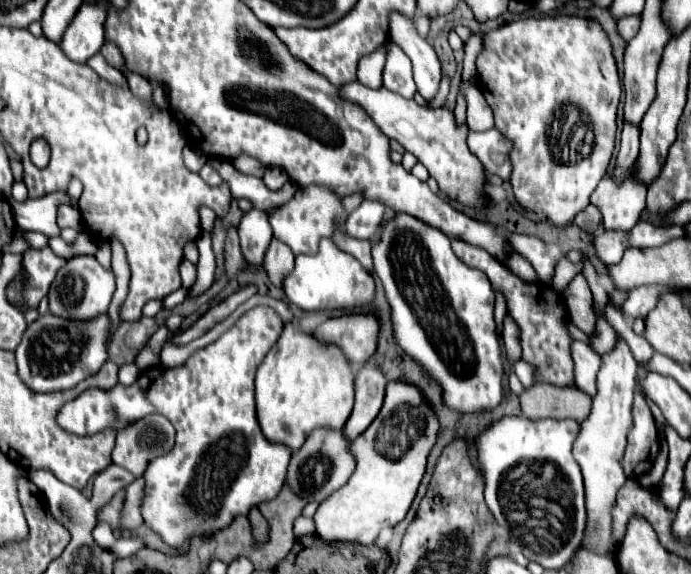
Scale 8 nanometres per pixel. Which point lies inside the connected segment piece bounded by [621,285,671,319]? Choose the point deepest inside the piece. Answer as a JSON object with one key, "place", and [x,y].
{"place":[642,299]}

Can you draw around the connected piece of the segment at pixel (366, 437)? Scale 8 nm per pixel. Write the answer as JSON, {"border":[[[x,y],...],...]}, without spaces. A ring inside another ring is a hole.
{"border":[[[399,381],[389,383],[379,415],[369,429],[349,445],[357,461],[353,475],[319,505],[313,517],[317,537],[323,541],[373,545],[383,527],[393,527],[403,521],[425,473],[437,429],[437,419],[417,387]],[[383,429],[387,435],[379,435]]]}

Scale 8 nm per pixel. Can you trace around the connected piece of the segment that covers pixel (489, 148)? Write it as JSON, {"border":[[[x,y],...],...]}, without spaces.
{"border":[[[489,129],[483,133],[469,131],[467,137],[469,149],[479,157],[479,161],[485,165],[487,173],[499,175],[501,179],[509,181],[509,173],[513,173],[513,167],[509,165],[509,141],[497,133],[497,129]]]}

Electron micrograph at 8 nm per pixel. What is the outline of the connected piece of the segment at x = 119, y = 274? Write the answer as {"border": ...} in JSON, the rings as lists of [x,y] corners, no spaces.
{"border":[[[111,239],[111,251],[113,251],[111,267],[113,267],[113,275],[115,275],[115,281],[117,281],[117,289],[115,289],[115,295],[113,295],[113,301],[109,305],[107,315],[111,317],[111,333],[115,333],[117,325],[121,323],[119,309],[121,309],[121,305],[127,297],[127,289],[129,289],[129,265],[127,265],[127,259],[125,259],[125,249],[121,247],[119,241]]]}

